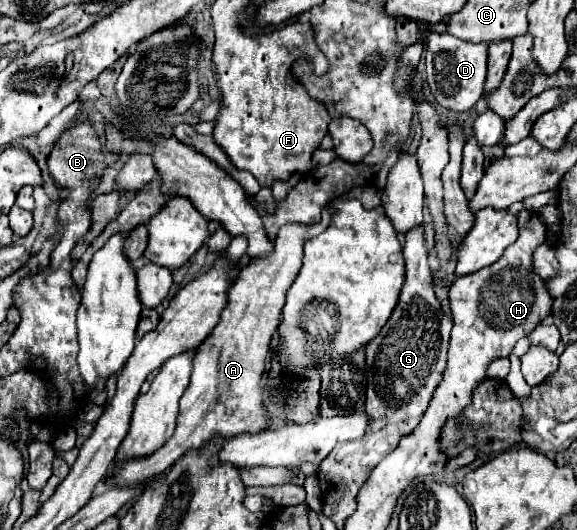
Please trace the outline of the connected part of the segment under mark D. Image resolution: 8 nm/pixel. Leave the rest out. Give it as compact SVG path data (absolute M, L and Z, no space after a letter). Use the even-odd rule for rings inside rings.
M430 32L426 40L426 82L434 100L454 112L470 110L480 98L486 82L486 44L472 44L458 40L446 32Z

